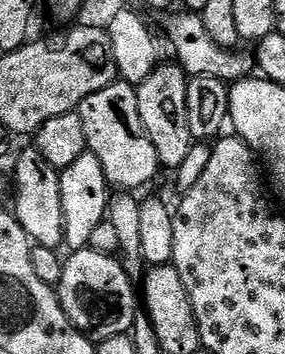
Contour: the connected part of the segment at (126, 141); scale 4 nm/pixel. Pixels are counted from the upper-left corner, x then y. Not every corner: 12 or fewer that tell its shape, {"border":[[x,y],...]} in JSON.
{"border":[[120,79],[79,112],[87,150],[114,190],[156,175],[134,86]]}

